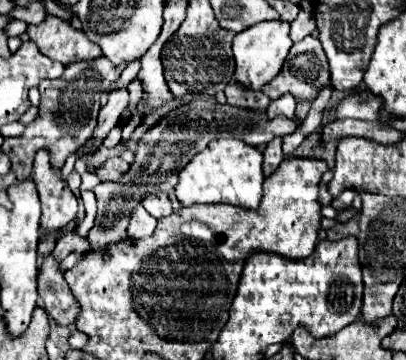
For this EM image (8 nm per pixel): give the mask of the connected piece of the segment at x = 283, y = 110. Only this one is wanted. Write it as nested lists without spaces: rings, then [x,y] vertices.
[[[282,94],[280,98],[270,102],[270,118],[278,116],[278,114],[292,118],[294,110],[296,110],[296,98],[292,98],[292,94]]]

